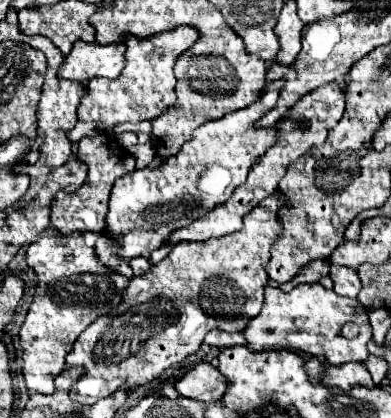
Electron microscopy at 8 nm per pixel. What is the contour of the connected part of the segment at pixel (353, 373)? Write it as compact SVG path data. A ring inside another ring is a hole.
M309 359L305 365L309 375L315 375L321 379L323 385L327 387L339 387L339 389L353 389L355 385L375 385L371 381L371 375L363 363L345 363L339 367L333 365L323 365L317 359Z

